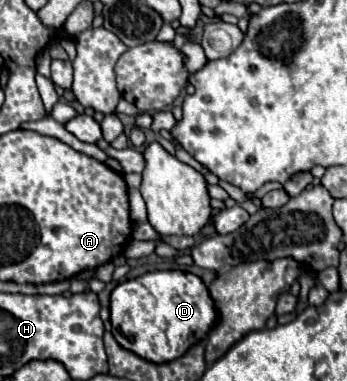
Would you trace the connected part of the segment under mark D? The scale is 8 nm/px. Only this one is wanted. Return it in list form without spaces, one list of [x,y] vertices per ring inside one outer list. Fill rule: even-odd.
[[[154,271],[116,285],[110,295],[110,319],[112,335],[124,349],[160,365],[182,357],[212,331],[212,325],[216,325],[216,305],[212,305],[212,297],[208,297],[208,289],[200,277],[184,271]]]

